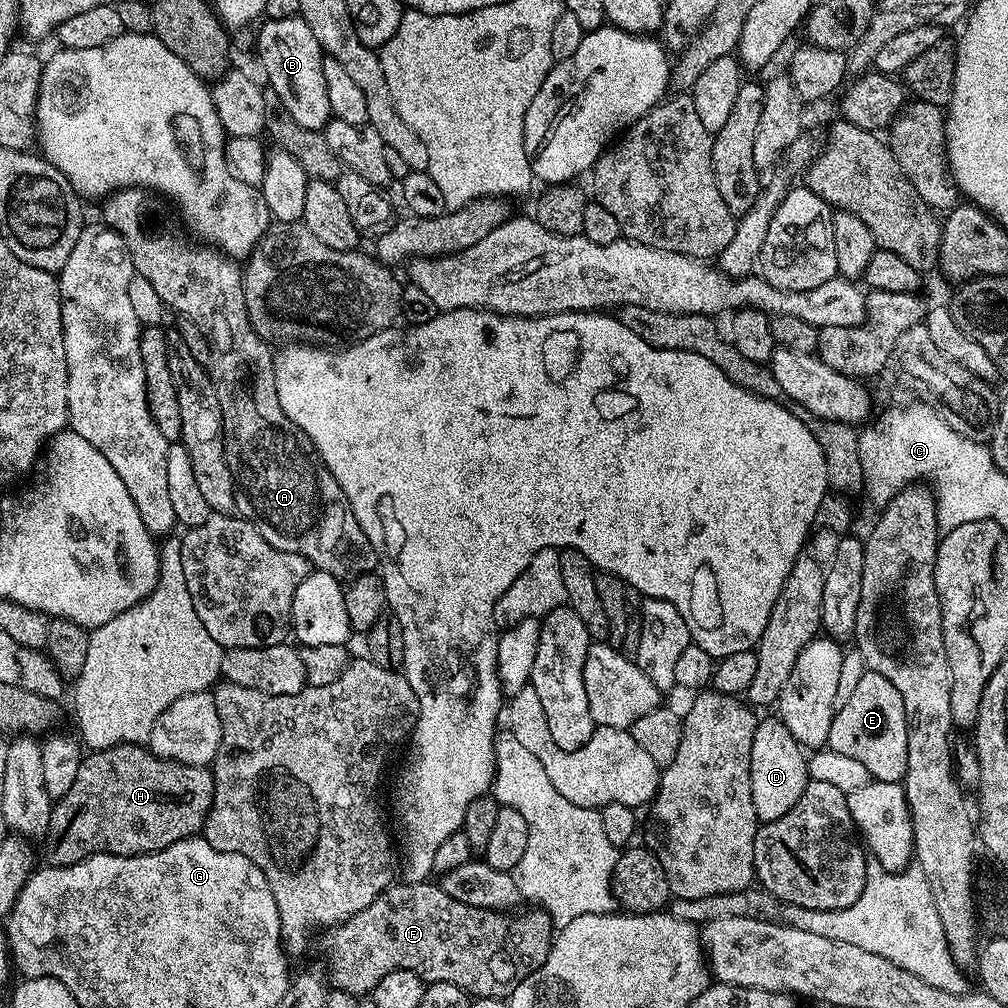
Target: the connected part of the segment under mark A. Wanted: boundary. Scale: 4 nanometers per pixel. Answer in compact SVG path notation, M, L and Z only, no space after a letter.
M147 188L117 190L103 204L103 223L118 232L126 242L135 275L154 285L165 309L172 311L173 308L180 312L176 314L194 322L194 326L198 326L208 339L212 363L207 365L207 369L224 419L224 453L226 466L230 466L232 482L236 485L236 512L249 520L258 534L270 542L270 546L280 552L306 558L313 569L335 573L336 560L348 560L350 567L360 568L356 570L375 569L378 564L376 551L370 546L366 534L362 534L362 526L358 526L358 518L354 518L354 510L346 494L342 494L342 486L338 486L338 482L334 482L334 474L326 470L314 442L310 442L310 438L306 438L306 434L298 430L290 418L286 418L282 402L278 402L274 352L268 349L271 348L269 341L261 339L252 328L243 296L241 265L212 246L183 248L173 209Z

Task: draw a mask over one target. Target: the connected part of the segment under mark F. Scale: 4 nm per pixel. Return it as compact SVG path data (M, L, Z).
M394 882L366 910L358 910L348 920L325 931L324 956L328 959L326 976L337 992L349 992L357 998L367 997L394 970L410 970L428 984L450 982L468 993L469 997L507 997L531 972L546 962L554 939L552 920L539 906L528 906L525 912L495 912L489 908L466 906L458 898L450 898L439 883L409 884Z

